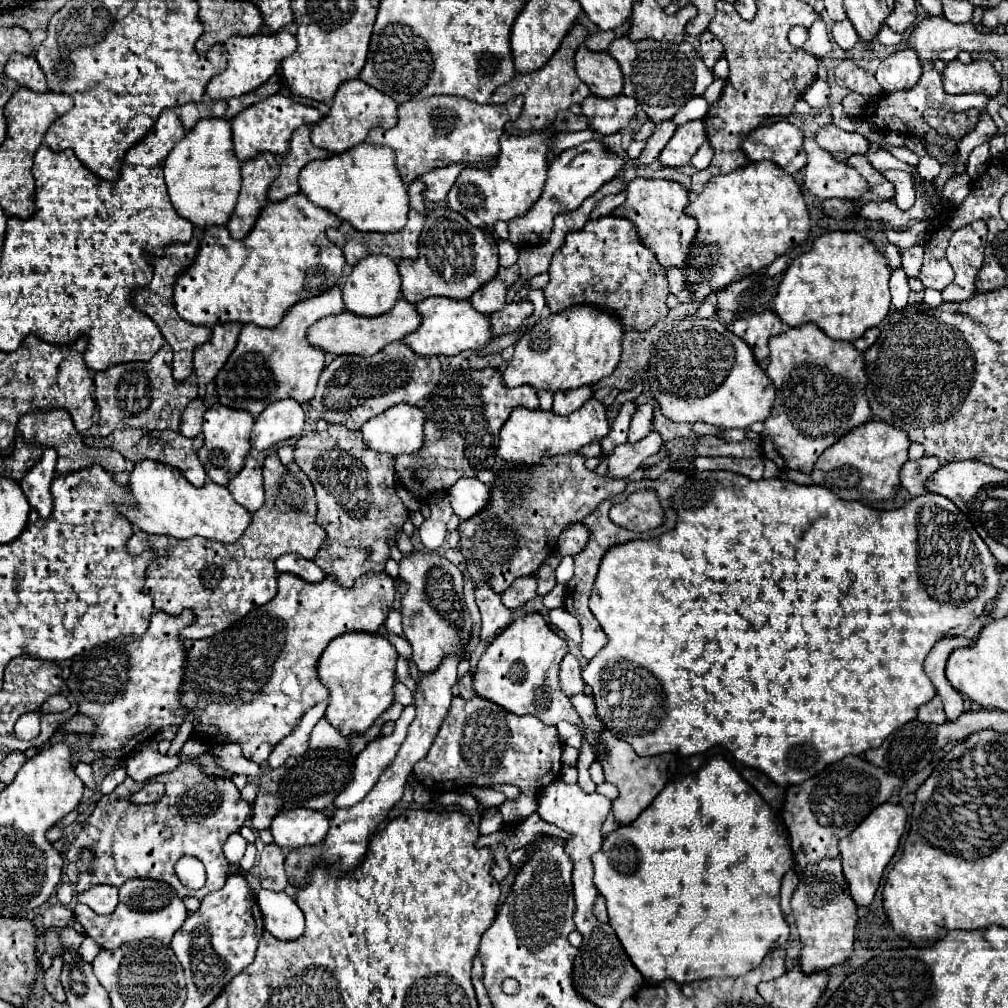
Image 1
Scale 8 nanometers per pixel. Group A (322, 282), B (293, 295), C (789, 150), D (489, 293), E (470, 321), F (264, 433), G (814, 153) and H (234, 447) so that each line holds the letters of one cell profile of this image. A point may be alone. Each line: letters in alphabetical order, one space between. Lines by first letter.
A B
C
D
E
F
G
H

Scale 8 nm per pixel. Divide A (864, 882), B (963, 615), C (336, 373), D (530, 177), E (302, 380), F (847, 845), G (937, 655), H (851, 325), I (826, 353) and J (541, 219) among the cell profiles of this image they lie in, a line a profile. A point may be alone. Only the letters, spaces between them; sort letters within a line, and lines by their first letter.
A F
B
C
D
E
G
H
I
J

